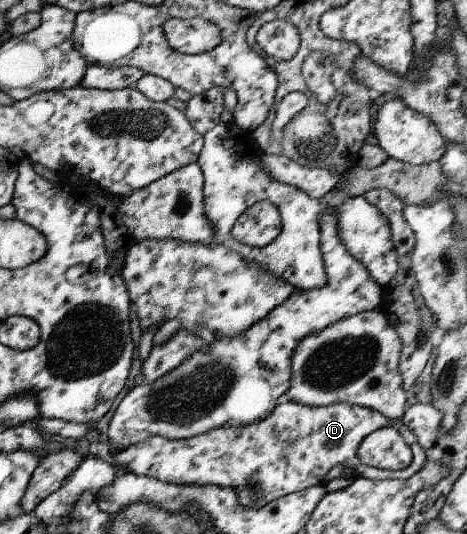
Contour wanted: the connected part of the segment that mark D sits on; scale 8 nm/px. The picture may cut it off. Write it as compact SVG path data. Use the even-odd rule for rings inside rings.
M286 400L278 404L262 419L239 427L218 427L202 434L185 439L165 439L154 435L139 443L126 445L113 454L118 468L125 468L128 473L144 475L173 485L218 485L233 489L237 501L246 508L259 509L270 501L300 492L308 487L323 486L328 480L342 476L353 480L356 476L364 478L404 479L416 474L426 461L425 452L418 446L415 436L399 420L387 419L379 412L366 407L351 405L347 402L334 403L323 407L311 407ZM382 427L392 427L410 447L411 461L406 468L399 471L366 468L359 462L356 449L360 441L372 431Z

